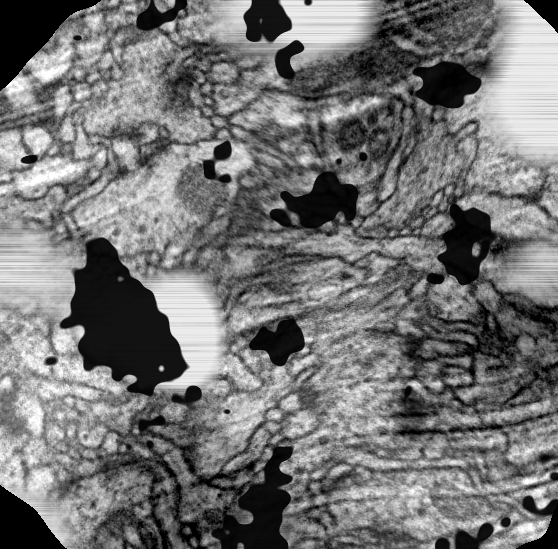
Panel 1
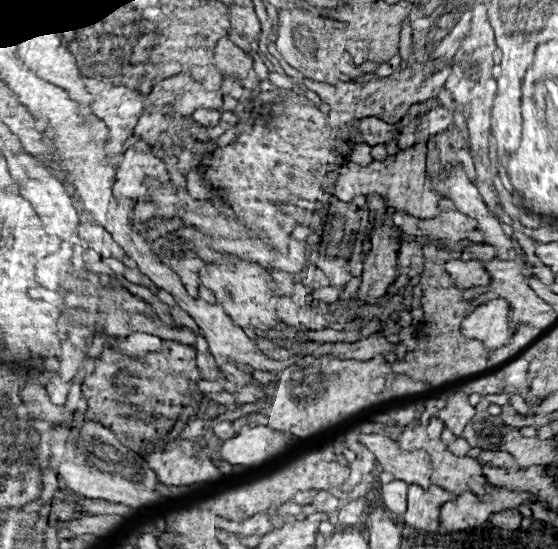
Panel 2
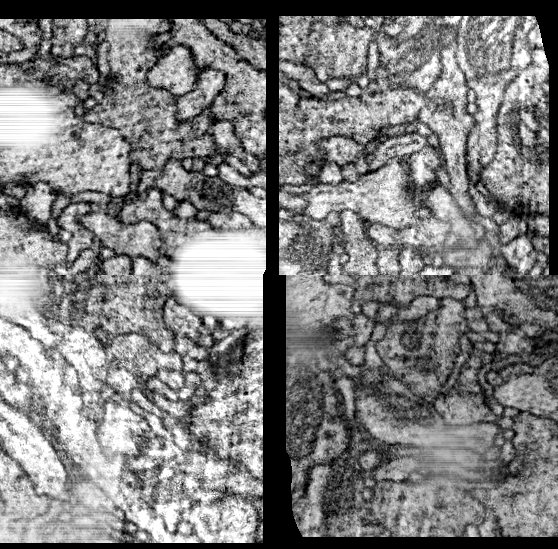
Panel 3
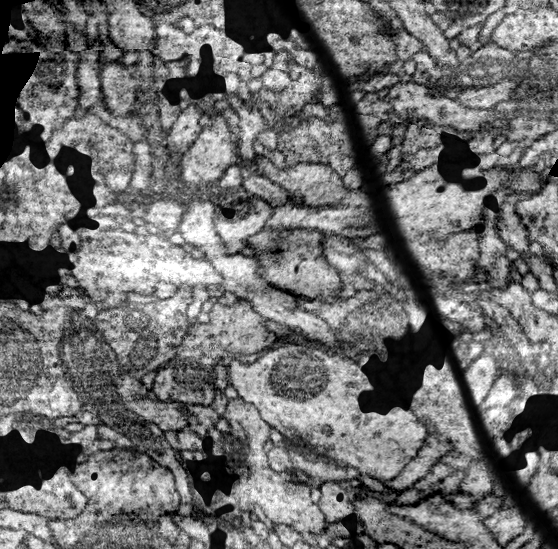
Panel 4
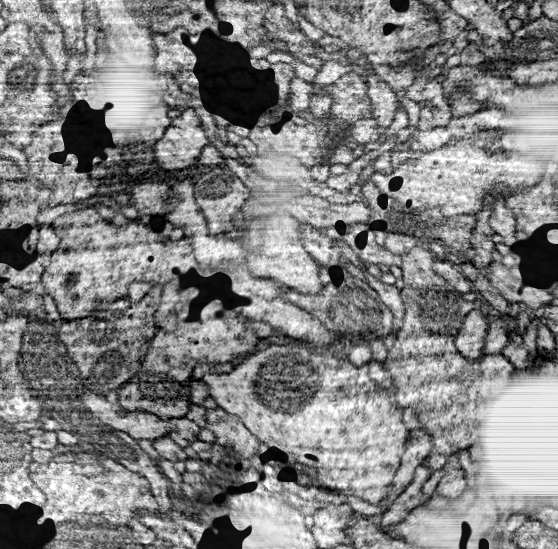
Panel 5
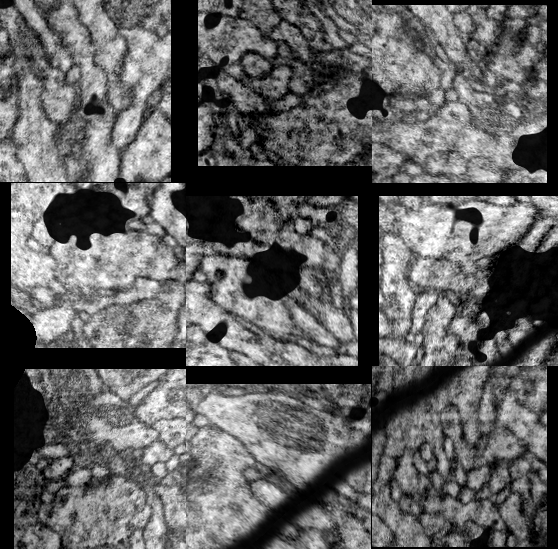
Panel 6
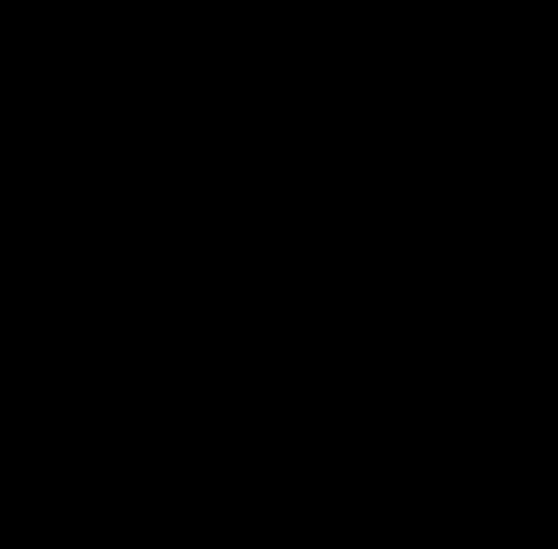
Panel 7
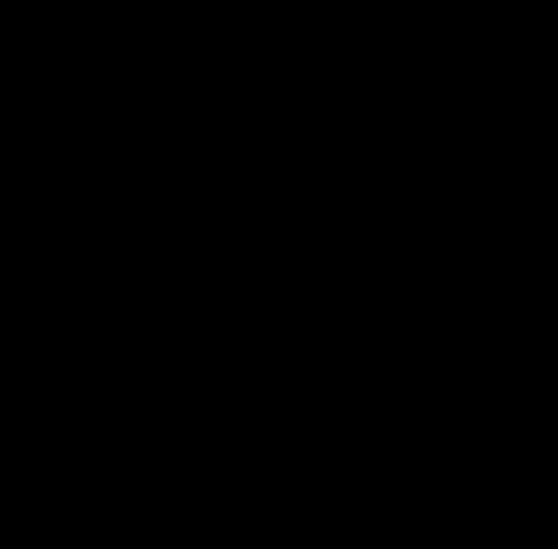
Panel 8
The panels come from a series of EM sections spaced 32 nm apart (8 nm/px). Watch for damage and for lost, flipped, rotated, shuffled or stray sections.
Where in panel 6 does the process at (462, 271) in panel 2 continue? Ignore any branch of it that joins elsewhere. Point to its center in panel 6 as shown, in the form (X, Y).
(470, 332)

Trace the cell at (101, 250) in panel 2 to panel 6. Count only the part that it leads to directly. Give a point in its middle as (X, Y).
(128, 202)

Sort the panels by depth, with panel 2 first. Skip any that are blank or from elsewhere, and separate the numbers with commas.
2, 3, 1, 6, 4, 5

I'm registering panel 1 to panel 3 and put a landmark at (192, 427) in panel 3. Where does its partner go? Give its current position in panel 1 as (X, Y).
(403, 340)

